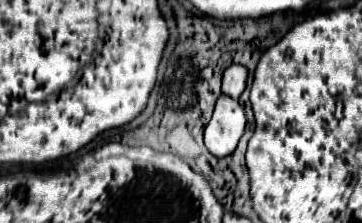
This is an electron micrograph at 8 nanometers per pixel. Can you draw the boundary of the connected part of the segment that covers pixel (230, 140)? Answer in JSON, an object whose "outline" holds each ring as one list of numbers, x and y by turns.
{"outline":[[220,95,214,115,204,129,204,145,214,157,228,157,236,149,244,133,244,125,246,117,240,103,236,99]]}

